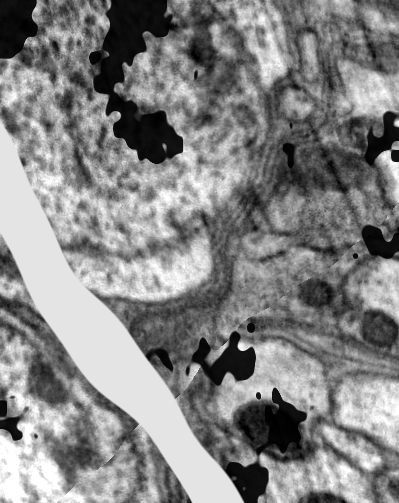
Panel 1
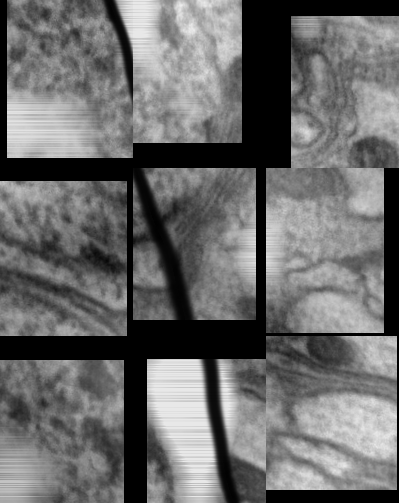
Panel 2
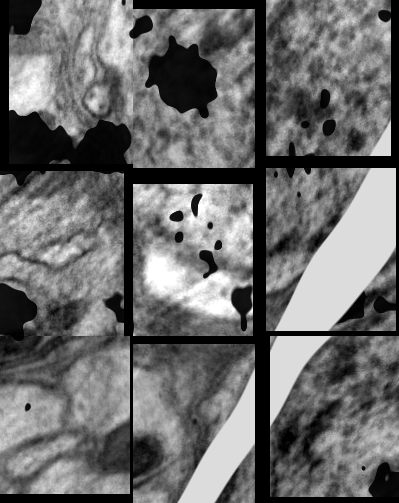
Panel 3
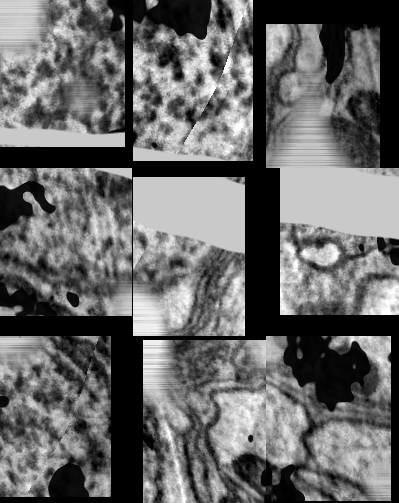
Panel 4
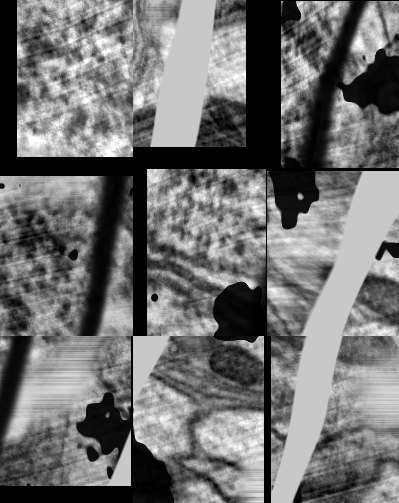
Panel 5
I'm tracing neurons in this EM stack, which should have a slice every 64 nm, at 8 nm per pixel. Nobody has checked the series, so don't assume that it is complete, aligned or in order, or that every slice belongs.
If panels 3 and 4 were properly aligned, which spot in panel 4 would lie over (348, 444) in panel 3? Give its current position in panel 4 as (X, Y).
(31, 473)

